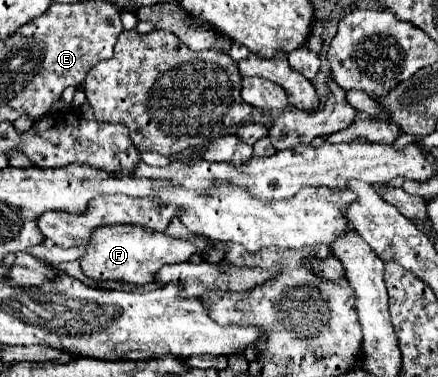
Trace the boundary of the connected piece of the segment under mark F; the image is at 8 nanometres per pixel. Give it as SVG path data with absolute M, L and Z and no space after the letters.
M113 225L93 231L87 243L87 255L81 259L81 267L83 273L93 279L147 285L155 279L155 273L163 265L185 263L197 255L201 255L201 251L189 241L175 239L165 233L155 233L151 229L143 229L141 225Z

